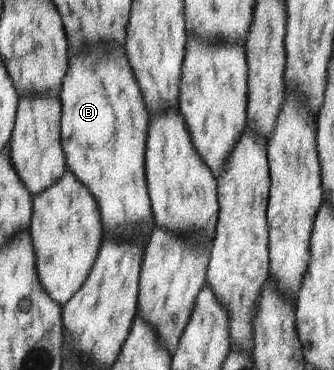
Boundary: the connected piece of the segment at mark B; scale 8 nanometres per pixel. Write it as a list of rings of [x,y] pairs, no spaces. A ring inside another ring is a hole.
[[[95,45],[83,53],[71,53],[60,97],[66,166],[97,199],[104,235],[123,237],[125,241],[148,241],[155,226],[146,177],[150,114],[123,47],[113,53],[113,49]]]

